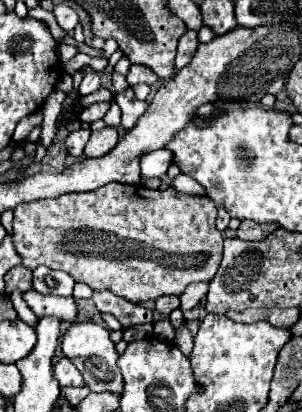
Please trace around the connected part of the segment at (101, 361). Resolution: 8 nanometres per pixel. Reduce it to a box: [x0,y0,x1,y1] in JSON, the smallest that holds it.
[62,322,122,394]

